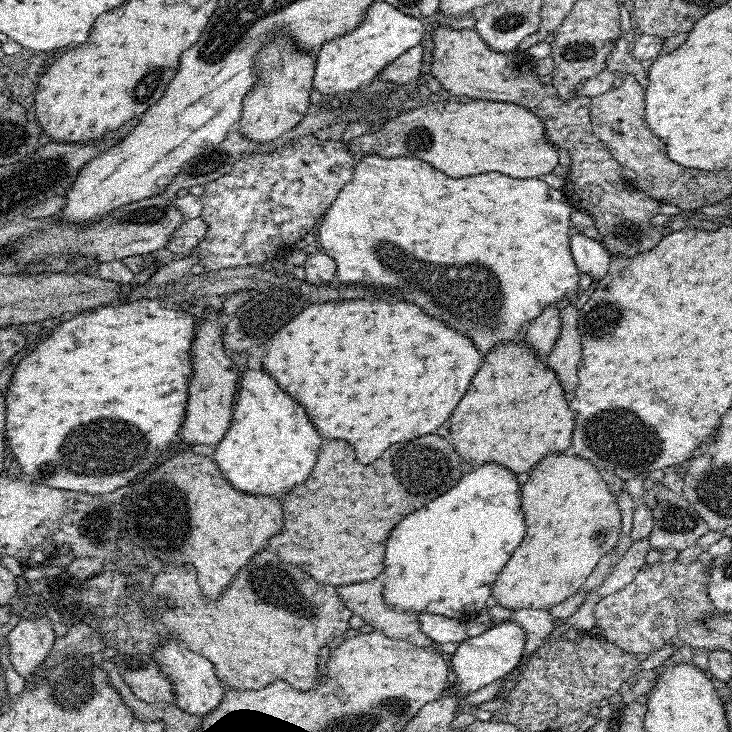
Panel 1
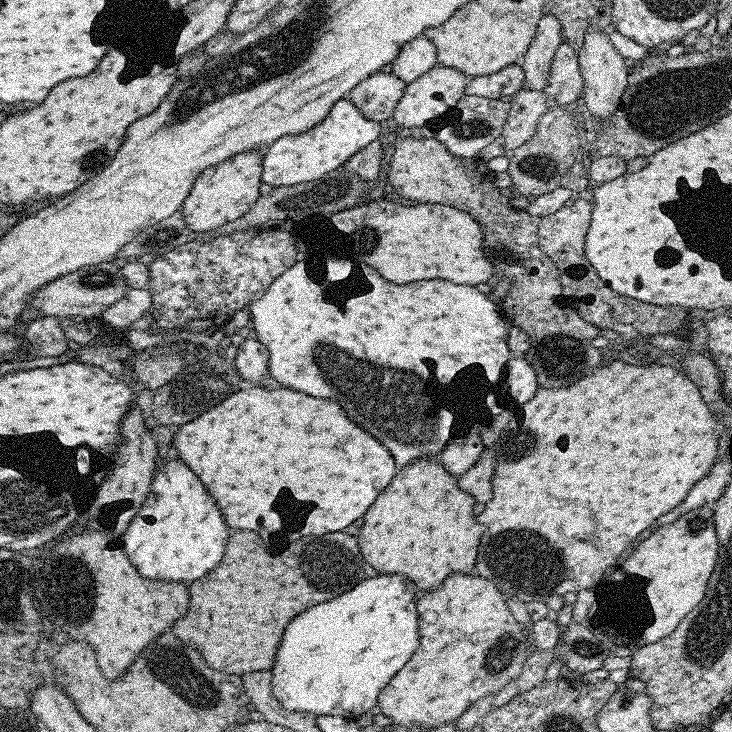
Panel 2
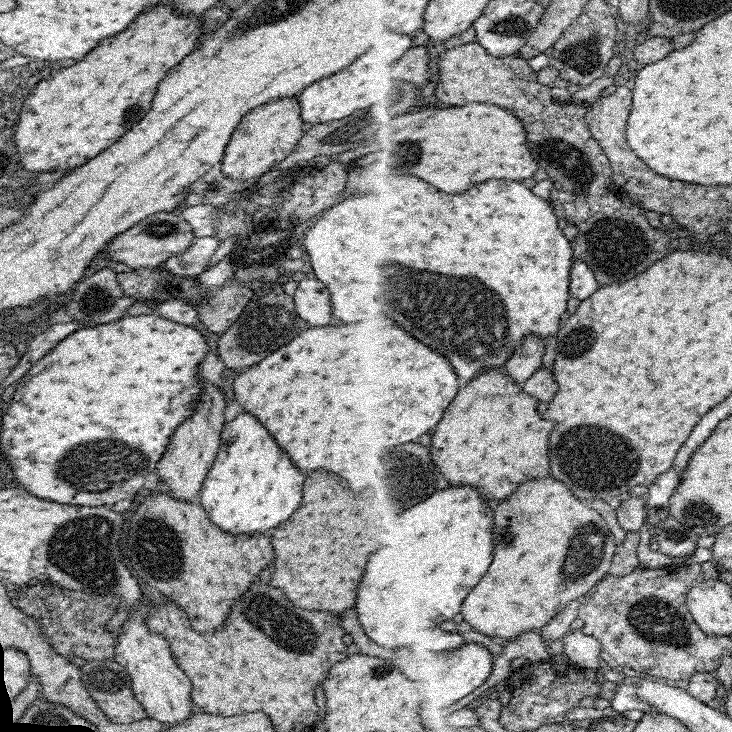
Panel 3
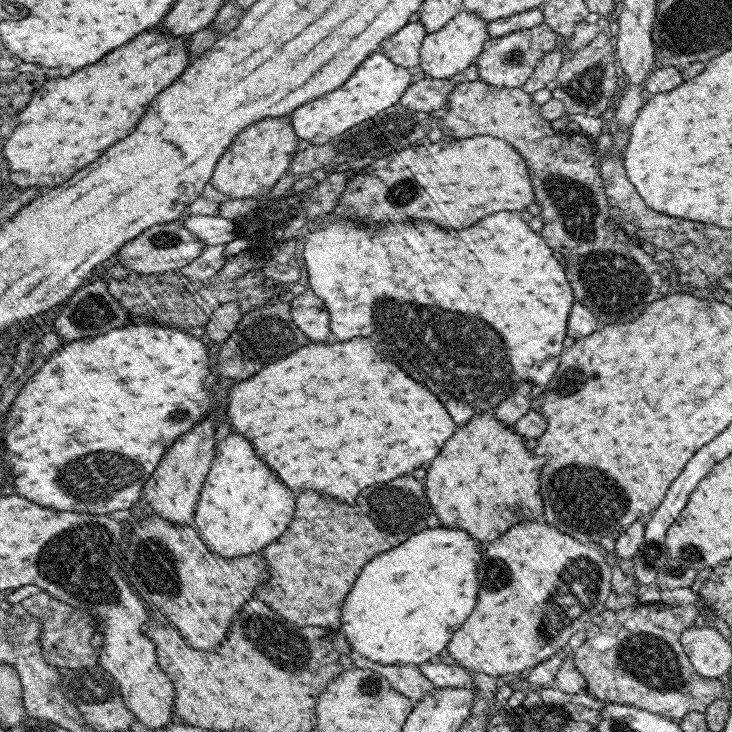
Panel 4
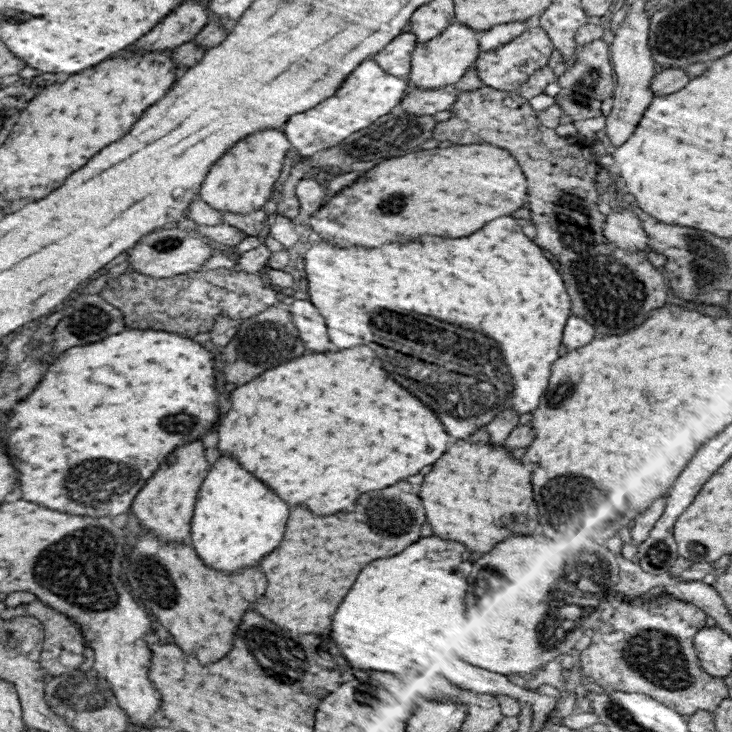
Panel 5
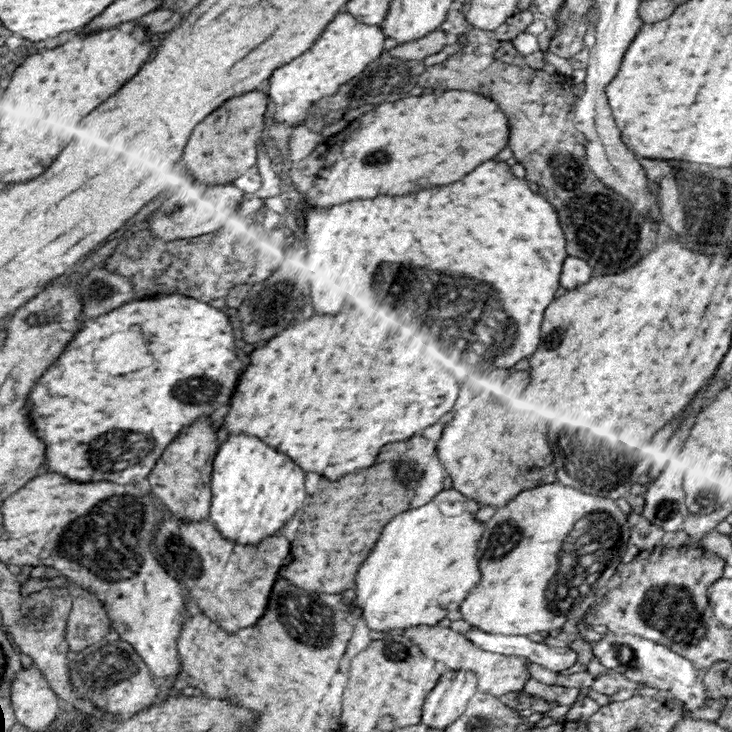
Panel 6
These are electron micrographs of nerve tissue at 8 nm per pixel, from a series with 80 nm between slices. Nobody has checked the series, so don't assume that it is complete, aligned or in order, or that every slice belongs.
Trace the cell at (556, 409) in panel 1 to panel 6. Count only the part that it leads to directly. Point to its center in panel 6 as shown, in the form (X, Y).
(491, 452)

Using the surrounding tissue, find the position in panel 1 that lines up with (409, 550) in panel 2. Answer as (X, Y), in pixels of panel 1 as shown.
(501, 445)

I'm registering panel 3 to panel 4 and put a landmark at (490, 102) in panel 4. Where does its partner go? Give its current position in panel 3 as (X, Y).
(491, 68)

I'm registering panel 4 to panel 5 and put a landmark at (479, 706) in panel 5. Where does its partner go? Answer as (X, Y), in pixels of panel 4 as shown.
(473, 712)

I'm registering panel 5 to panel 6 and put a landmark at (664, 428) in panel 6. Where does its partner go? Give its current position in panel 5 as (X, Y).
(672, 482)

